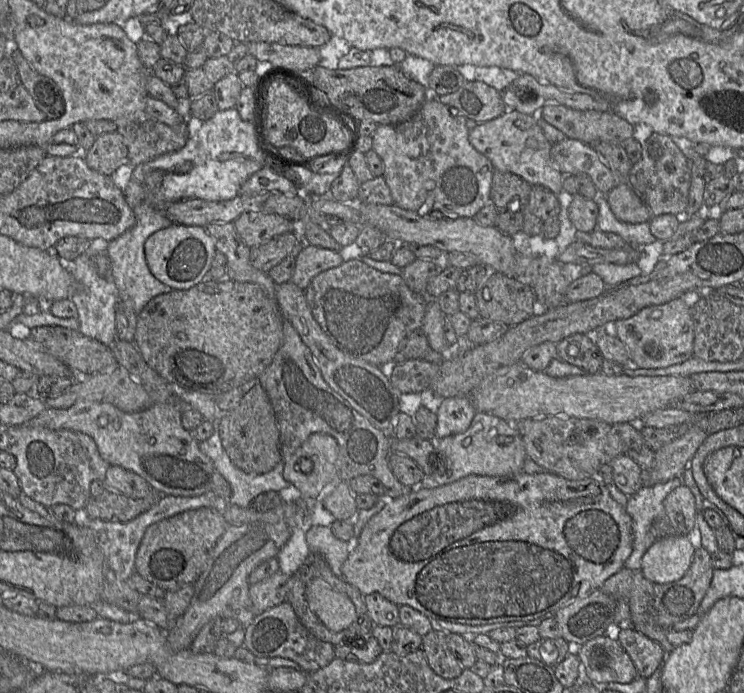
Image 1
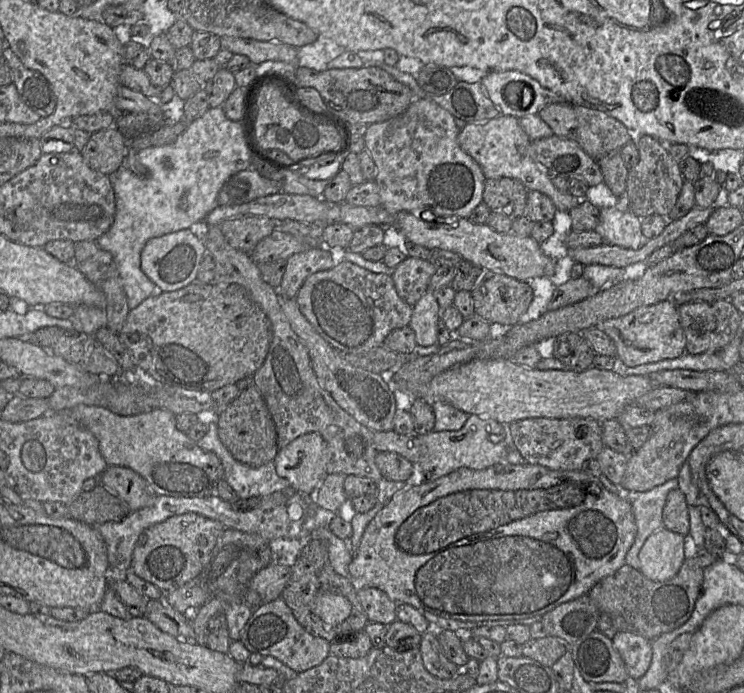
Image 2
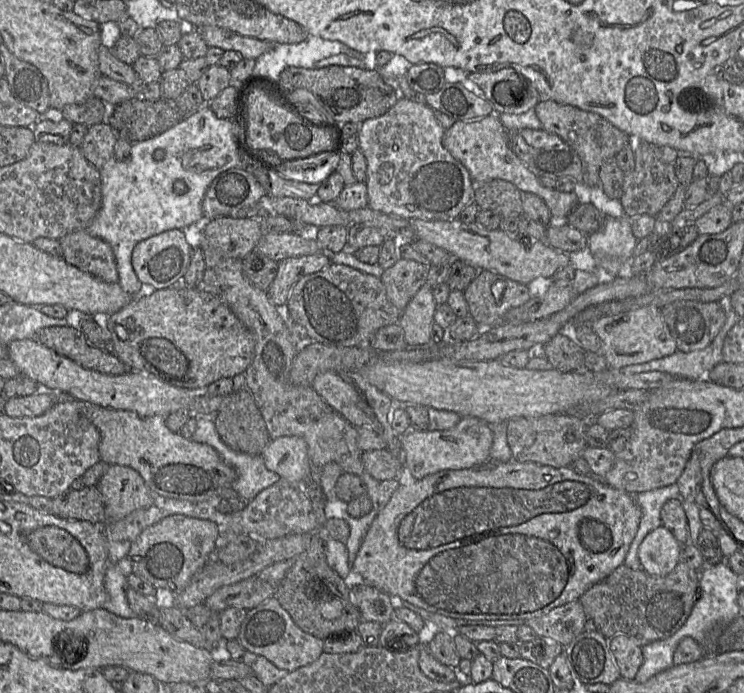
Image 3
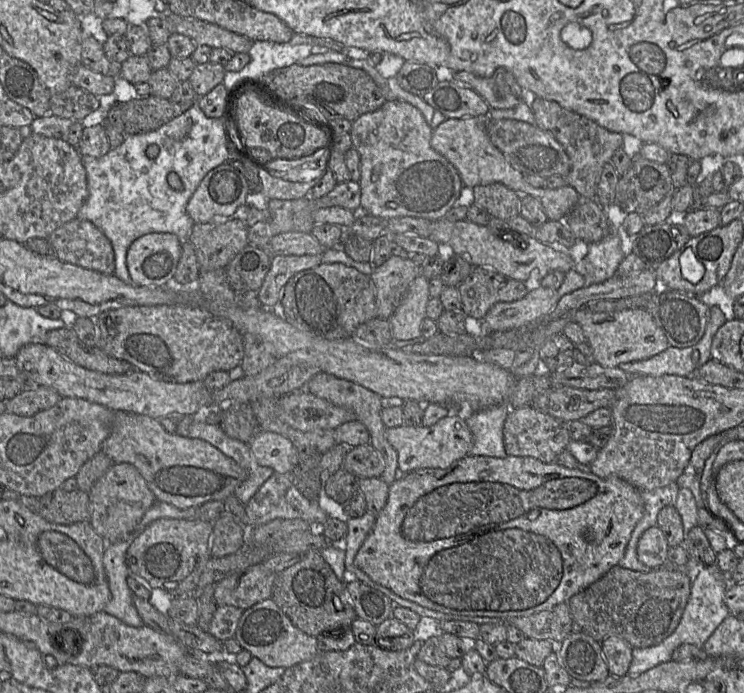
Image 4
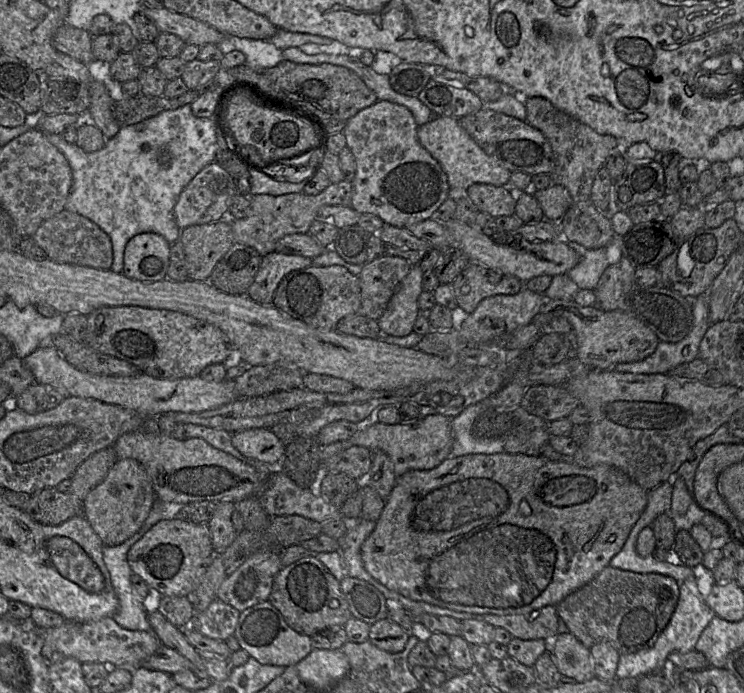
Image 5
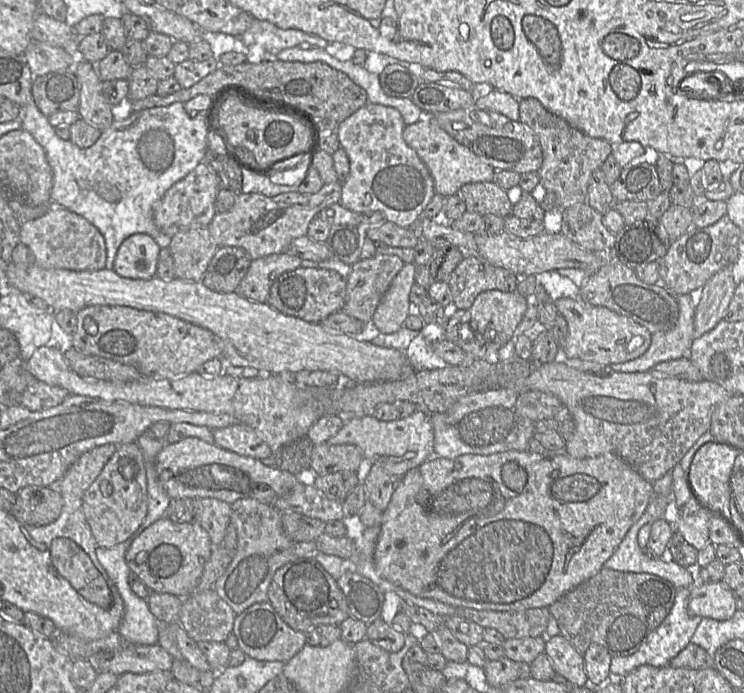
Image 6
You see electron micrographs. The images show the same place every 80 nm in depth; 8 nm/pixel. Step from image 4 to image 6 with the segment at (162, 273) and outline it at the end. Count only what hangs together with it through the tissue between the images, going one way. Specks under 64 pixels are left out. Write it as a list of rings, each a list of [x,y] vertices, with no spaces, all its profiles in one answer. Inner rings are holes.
[[[133,234],[119,246],[113,270],[125,278],[153,278],[156,276],[160,250],[160,246],[148,234]]]

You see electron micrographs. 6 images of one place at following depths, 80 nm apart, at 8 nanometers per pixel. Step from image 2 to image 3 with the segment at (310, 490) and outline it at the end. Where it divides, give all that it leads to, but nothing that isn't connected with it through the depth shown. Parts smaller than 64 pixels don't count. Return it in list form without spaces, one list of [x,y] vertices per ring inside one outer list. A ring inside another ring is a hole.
[[[300,436],[271,439],[261,456],[269,470],[294,484],[299,484],[311,469],[308,446]]]

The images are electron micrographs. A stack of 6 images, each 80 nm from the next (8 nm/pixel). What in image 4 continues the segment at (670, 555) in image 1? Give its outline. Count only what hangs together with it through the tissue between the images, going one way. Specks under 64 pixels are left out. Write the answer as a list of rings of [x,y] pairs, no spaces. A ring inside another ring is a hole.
[[[657,525],[642,533],[636,548],[638,560],[652,569],[667,562],[668,551],[667,539]]]

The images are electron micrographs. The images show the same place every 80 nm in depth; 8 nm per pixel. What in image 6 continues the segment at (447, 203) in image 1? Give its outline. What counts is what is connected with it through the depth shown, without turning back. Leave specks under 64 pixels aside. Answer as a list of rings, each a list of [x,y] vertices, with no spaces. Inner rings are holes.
[[[369,102],[338,124],[336,134],[341,148],[345,150],[350,161],[350,172],[342,183],[339,204],[360,214],[379,211],[385,220],[403,228],[410,228],[421,219],[424,209],[436,191],[428,167],[403,138],[405,126],[402,115],[397,109]]]

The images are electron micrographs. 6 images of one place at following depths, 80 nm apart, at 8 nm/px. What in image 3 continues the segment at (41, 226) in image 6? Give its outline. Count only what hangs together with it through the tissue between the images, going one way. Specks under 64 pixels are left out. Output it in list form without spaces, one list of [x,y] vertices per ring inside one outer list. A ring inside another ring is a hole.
[[[86,229],[71,232],[58,239],[62,247],[62,258],[105,282],[118,283],[113,248],[104,240],[91,236]]]

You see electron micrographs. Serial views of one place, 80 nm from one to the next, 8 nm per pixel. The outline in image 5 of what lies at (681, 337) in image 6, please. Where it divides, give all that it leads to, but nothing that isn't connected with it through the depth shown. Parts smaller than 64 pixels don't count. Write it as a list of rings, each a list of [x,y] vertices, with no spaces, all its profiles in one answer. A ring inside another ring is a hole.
[[[699,295],[693,302],[693,317],[692,329],[680,342],[660,341],[655,351],[645,359],[616,364],[613,370],[619,373],[664,374],[698,358],[700,343],[711,325],[705,296]]]

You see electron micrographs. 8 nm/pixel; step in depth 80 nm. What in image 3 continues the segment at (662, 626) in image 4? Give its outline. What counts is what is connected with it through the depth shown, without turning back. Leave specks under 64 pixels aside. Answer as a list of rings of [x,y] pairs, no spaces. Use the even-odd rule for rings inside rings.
[[[680,561],[671,572],[663,576],[651,575],[644,570],[633,570],[622,564],[586,590],[578,600],[594,629],[604,637],[624,634],[634,638],[640,646],[644,646],[671,636],[685,623],[700,593],[699,576],[700,570]]]

